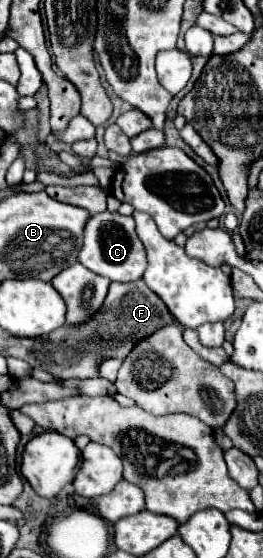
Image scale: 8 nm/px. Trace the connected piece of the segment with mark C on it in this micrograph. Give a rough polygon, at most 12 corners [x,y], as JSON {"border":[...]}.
{"border":[[133,217],[87,221],[79,263],[131,283],[147,269]]}

